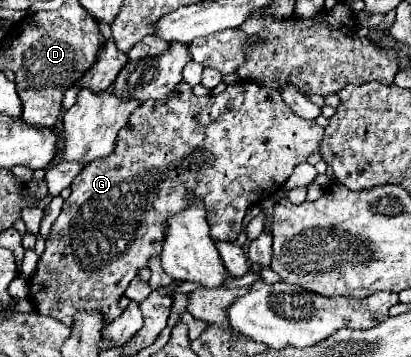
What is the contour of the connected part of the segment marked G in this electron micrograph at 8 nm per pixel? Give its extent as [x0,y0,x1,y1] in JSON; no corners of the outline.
[28,80,324,326]

